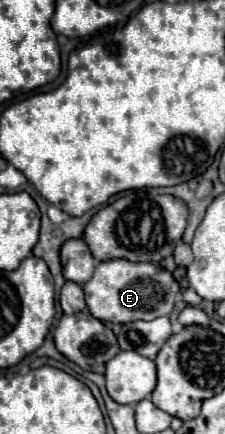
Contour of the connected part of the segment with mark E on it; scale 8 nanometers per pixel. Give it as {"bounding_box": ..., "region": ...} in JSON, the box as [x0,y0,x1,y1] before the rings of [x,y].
{"bounding_box":[83,261,179,323],"region":[[[103,261],[97,263],[93,277],[83,285],[87,309],[99,321],[129,323],[129,321],[151,321],[161,315],[169,315],[179,293],[179,283],[173,275],[159,265],[131,263],[131,261]]]}

